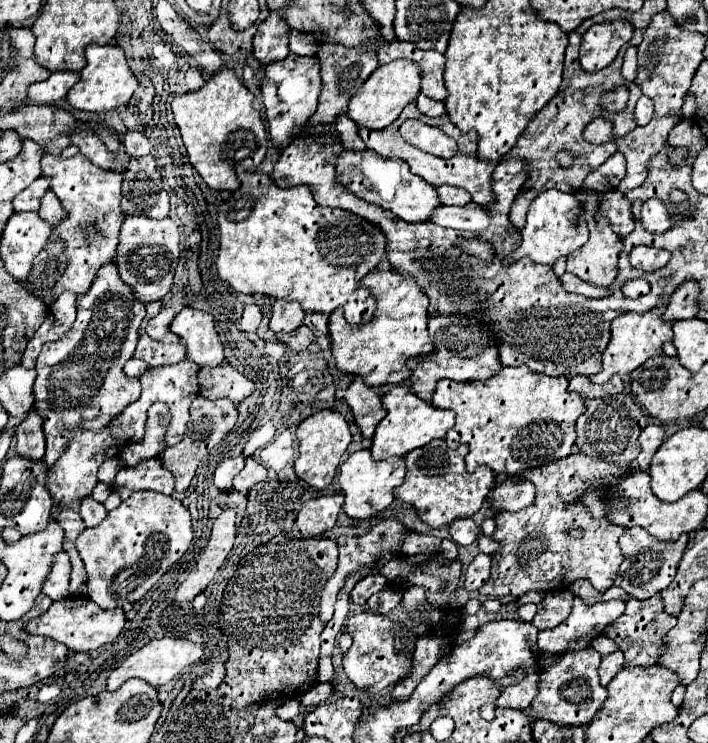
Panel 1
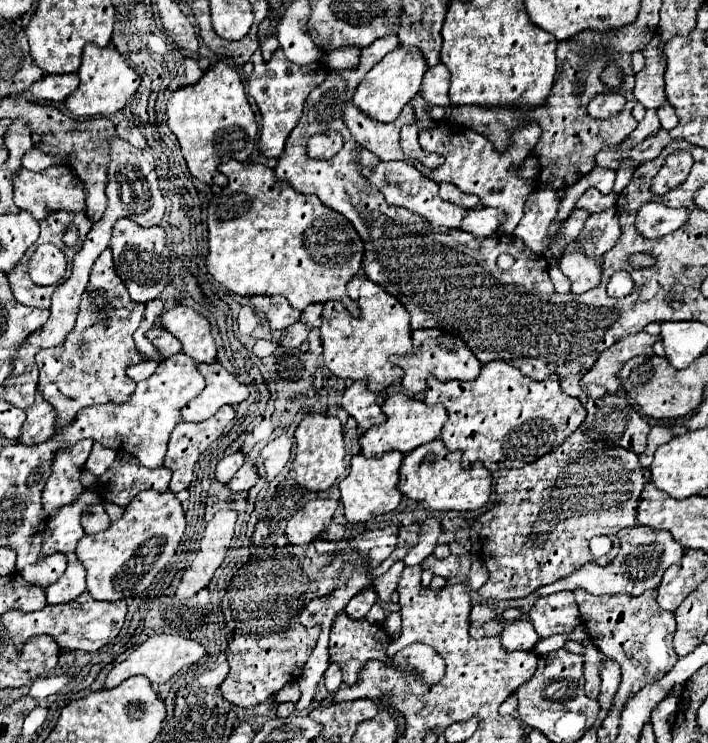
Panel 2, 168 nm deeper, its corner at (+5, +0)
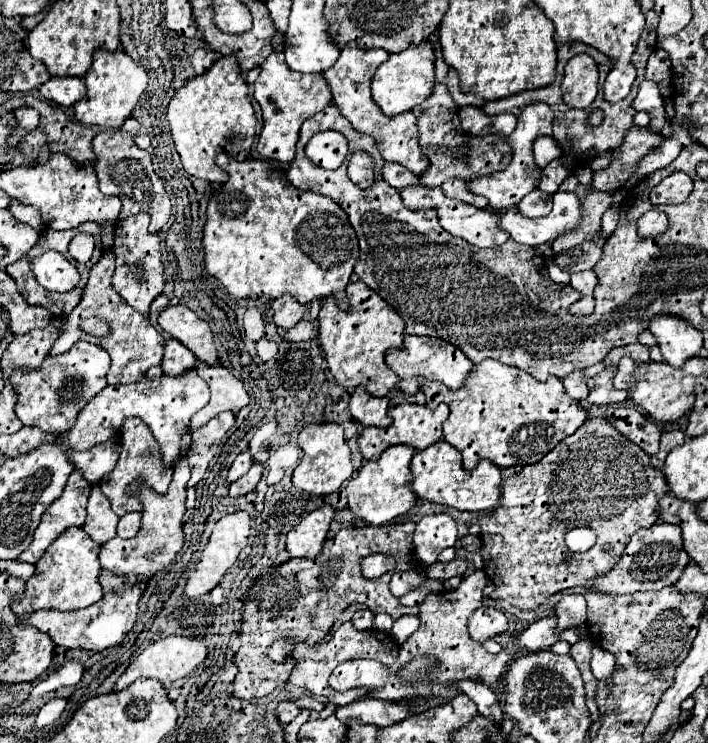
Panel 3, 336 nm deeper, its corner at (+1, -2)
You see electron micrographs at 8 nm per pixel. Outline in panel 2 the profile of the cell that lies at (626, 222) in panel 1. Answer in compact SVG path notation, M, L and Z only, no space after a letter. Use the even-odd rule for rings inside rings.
M605 209L601 213L589 215L577 241L589 257L599 257L607 253L617 243L619 237L621 237L619 215L615 209Z

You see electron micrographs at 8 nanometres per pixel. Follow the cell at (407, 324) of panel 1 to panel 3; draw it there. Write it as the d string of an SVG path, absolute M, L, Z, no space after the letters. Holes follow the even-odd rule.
M367 289L367 299L361 311L349 311L339 319L339 323L319 323L319 343L323 349L323 357L329 365L329 371L333 373L337 385L349 389L349 387L367 387L367 391L375 397L385 397L391 387L397 385L399 377L383 365L383 355L389 347L399 347L403 343L403 319L373 291ZM373 299L377 299L377 311L373 313Z

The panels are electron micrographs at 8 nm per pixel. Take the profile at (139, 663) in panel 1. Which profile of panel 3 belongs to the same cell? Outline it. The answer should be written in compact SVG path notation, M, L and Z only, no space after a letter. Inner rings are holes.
M169 635L165 639L159 639L155 643L151 643L131 665L129 669L117 679L115 689L125 689L129 687L135 679L139 677L151 677L151 679L159 679L165 687L169 687L173 681L189 675L197 665L201 665L207 657L207 647L203 641L199 639L191 639L191 637L181 637L181 635Z

